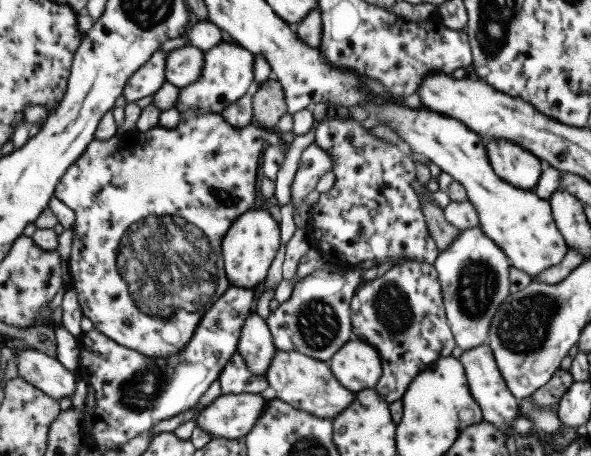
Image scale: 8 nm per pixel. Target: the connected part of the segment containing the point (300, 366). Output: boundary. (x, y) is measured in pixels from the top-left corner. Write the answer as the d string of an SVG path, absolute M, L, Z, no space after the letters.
M276 350L276 356L272 359L270 368L266 373L269 387L276 391L276 398L284 401L301 411L306 411L315 417L333 420L344 409L347 409L356 398L356 392L343 387L337 381L329 367L329 362L319 361L307 357L298 351Z

